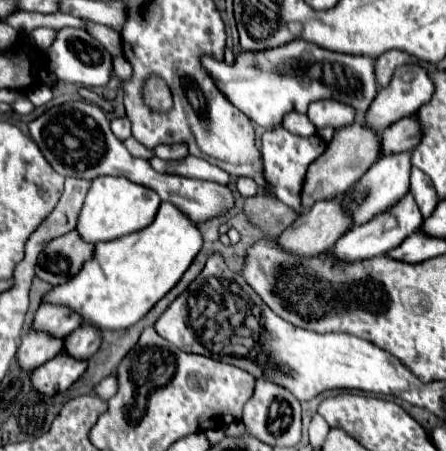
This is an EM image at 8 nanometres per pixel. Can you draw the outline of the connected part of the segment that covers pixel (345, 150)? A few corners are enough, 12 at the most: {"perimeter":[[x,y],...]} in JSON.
{"perimeter":[[364,119],[336,129],[302,205],[346,193],[382,157]]}

